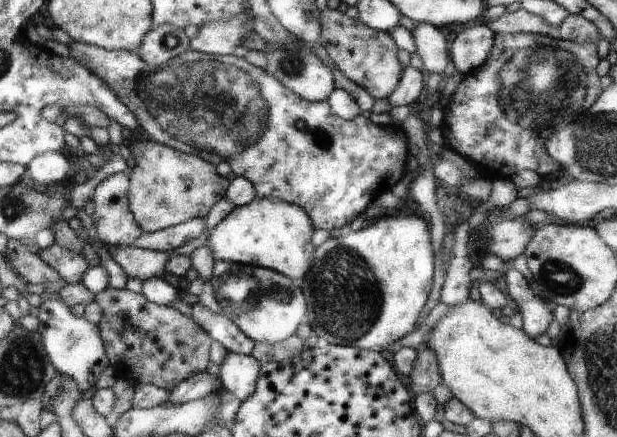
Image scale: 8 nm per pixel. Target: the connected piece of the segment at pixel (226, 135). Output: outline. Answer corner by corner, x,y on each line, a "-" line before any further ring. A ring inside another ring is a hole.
74,39
66,46
69,50
69,56
72,56
73,59
76,58
80,64
84,64
96,76
104,80
113,91
116,91
118,98
136,114
136,118
139,121
140,136
144,136
163,145
172,146
177,151
197,154
200,158
213,165
218,164
218,162
227,162
230,165
231,172
236,177
247,178
255,185
258,196
303,207
303,210
311,215
312,222
315,223
317,229
330,231
334,230
334,228
346,226
346,224
350,225
359,214
366,211
366,206
372,200
378,198
382,192
388,192
400,180
400,176
404,174
404,166
406,166
406,158
408,158
408,142
406,142
406,134
402,132
402,128
394,128
394,124
392,124
384,126
380,130
380,125
374,126
368,120
368,117
364,120
364,114
360,114
349,121
341,119
332,112
328,101
308,101
307,99
300,98
293,90
285,87
275,75
271,75
260,67
255,67
251,63
248,63
246,59
235,57
234,55
205,55
204,53
199,53
188,48
181,55
174,57
165,65
152,66
144,58
140,57
139,54
132,51
120,49
106,50
105,48

